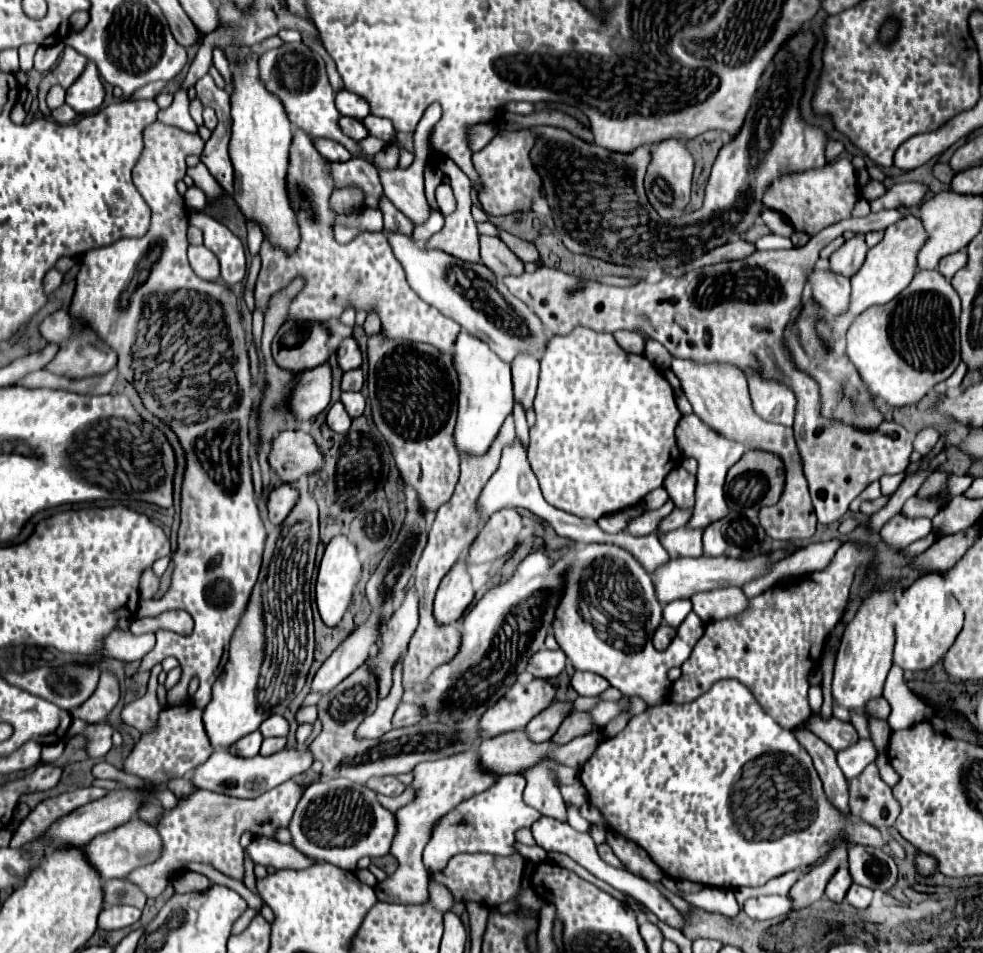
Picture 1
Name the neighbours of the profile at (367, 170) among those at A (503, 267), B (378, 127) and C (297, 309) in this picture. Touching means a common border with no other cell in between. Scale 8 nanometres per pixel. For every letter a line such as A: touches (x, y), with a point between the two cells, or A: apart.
A: apart
B: apart
C: touches (332, 176)

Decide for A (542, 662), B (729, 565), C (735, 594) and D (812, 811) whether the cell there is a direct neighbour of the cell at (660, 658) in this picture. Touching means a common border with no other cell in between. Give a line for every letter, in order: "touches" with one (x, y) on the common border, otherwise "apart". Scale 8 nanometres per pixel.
A: touches (564, 653)
B: touches (654, 591)
C: touches (698, 616)
D: touches (659, 703)

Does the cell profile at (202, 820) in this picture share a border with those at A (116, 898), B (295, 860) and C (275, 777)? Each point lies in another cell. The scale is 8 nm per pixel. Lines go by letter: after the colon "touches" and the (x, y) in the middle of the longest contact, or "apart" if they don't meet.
A: touches (137, 886)
B: touches (264, 836)
C: touches (245, 797)

